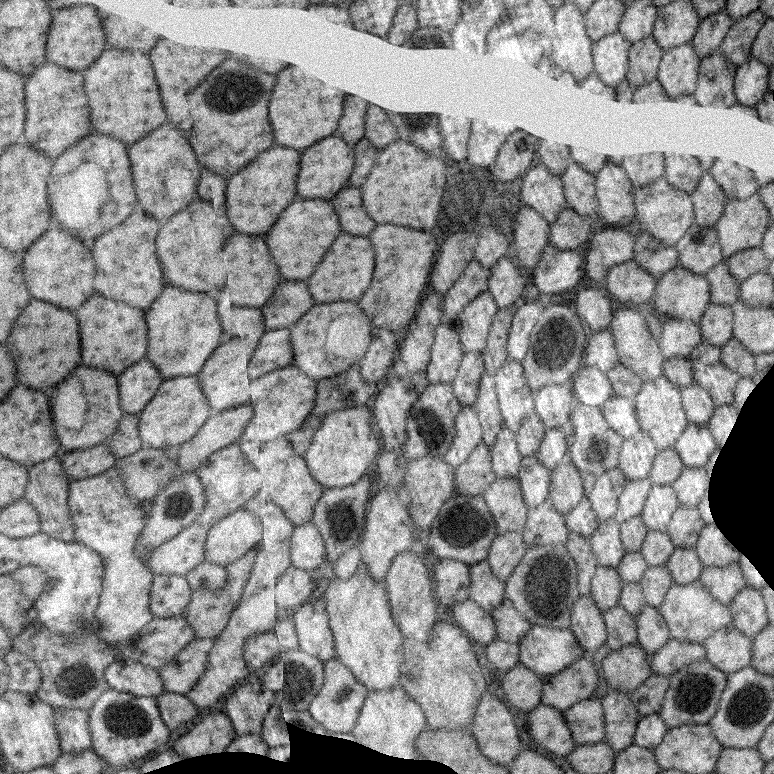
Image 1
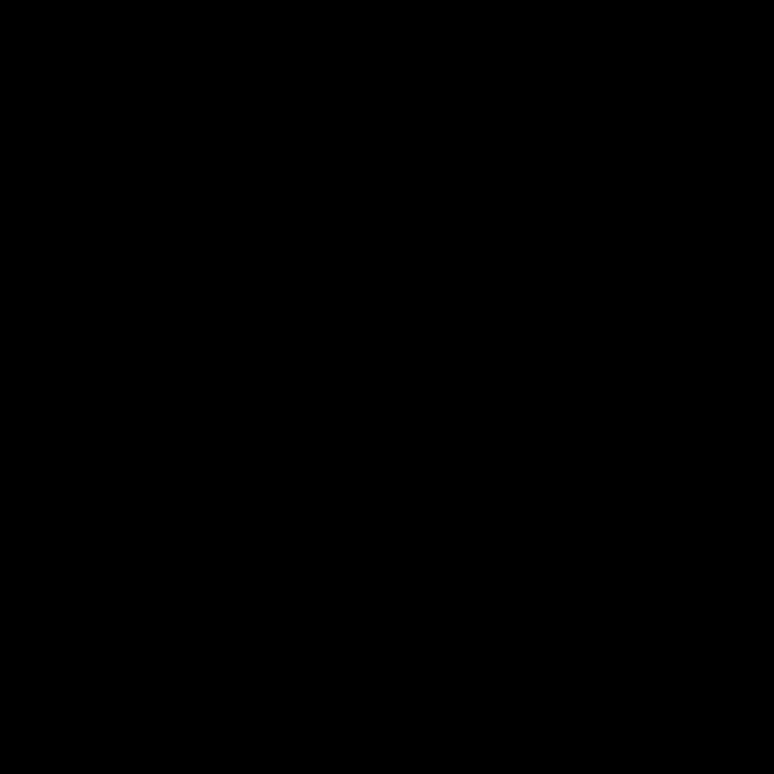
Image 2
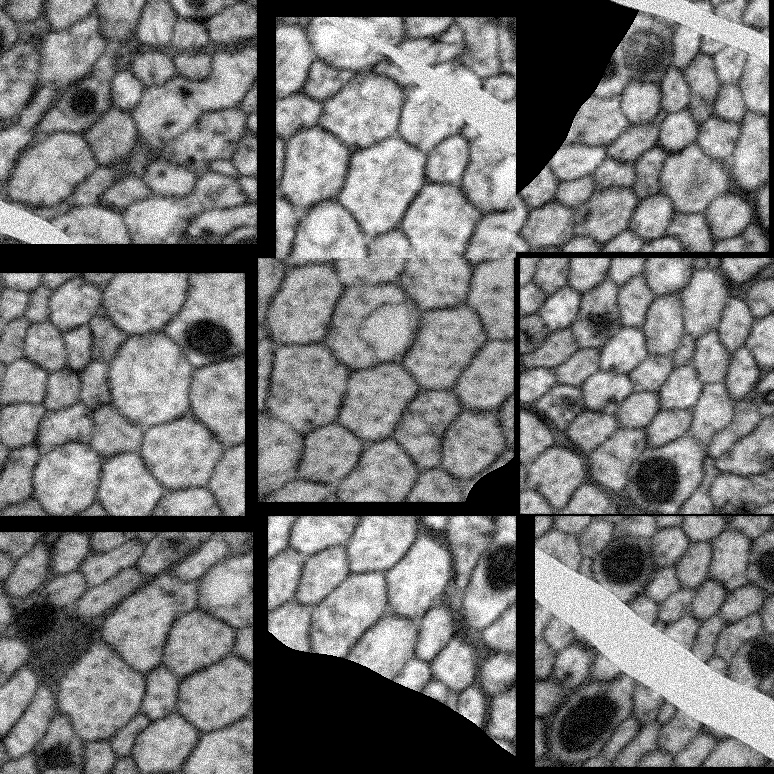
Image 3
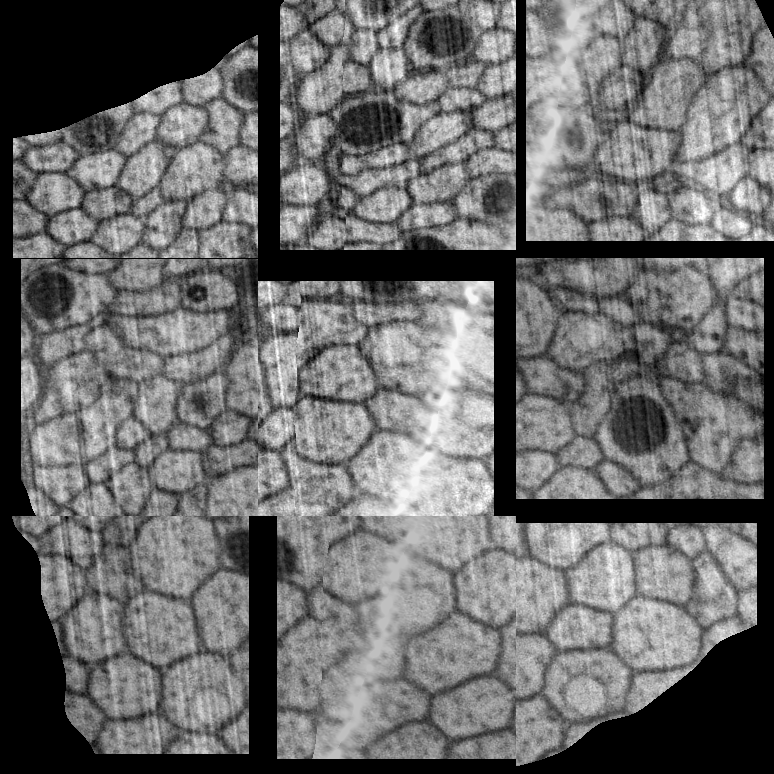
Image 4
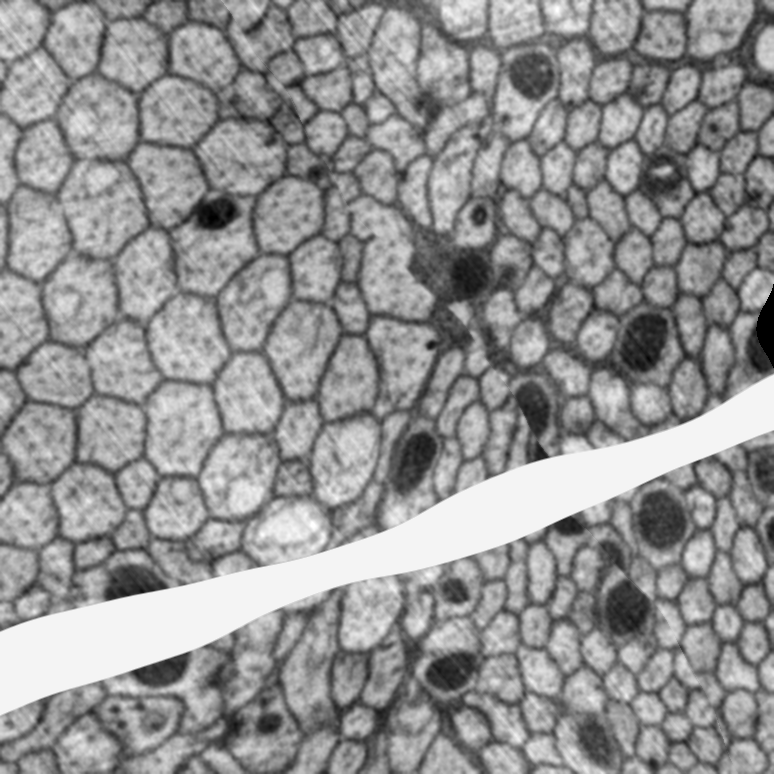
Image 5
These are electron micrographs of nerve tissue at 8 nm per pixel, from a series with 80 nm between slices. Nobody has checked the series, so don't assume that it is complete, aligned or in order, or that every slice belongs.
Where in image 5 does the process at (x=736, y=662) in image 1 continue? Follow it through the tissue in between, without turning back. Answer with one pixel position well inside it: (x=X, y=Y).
(x=744, y=758)

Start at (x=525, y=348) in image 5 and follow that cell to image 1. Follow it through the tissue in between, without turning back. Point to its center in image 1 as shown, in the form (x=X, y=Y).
(x=560, y=268)

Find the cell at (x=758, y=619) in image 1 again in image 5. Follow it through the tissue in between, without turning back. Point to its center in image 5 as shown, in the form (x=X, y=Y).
(x=773, y=731)

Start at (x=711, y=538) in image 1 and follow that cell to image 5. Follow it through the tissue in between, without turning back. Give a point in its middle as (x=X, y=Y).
(x=732, y=672)

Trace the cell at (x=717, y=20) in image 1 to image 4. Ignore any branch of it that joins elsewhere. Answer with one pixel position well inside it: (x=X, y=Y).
(x=59, y=158)

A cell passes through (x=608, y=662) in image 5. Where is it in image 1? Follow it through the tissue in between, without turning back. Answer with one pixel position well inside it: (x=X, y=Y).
(x=568, y=489)

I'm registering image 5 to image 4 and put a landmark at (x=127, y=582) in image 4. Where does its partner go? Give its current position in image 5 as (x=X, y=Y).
(x=237, y=104)

